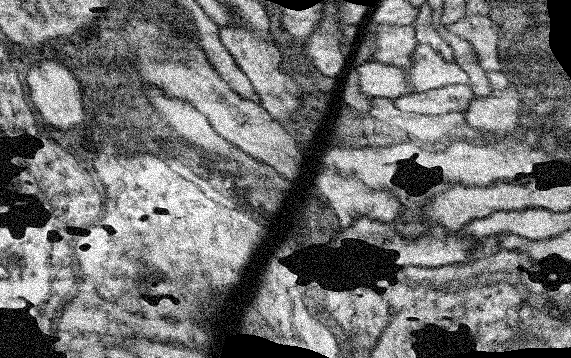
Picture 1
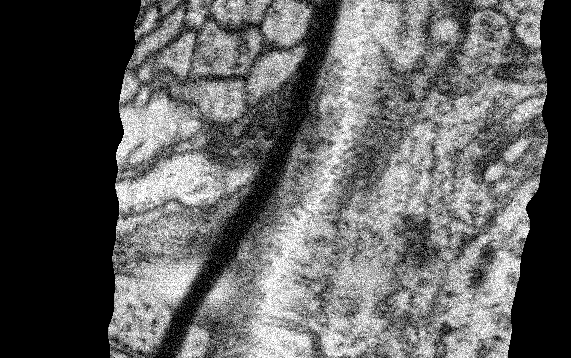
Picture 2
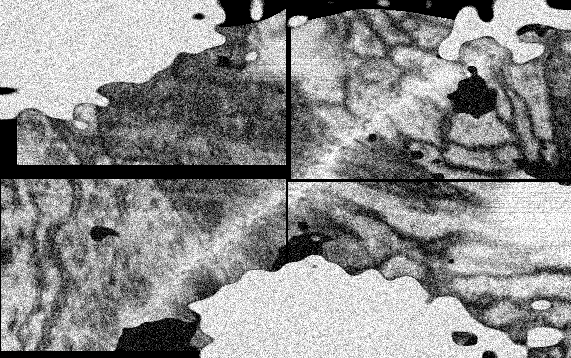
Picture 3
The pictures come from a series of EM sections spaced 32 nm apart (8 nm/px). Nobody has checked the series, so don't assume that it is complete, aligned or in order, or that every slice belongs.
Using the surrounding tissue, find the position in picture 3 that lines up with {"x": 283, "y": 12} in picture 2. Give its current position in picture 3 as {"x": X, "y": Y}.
{"x": 432, "y": 120}

